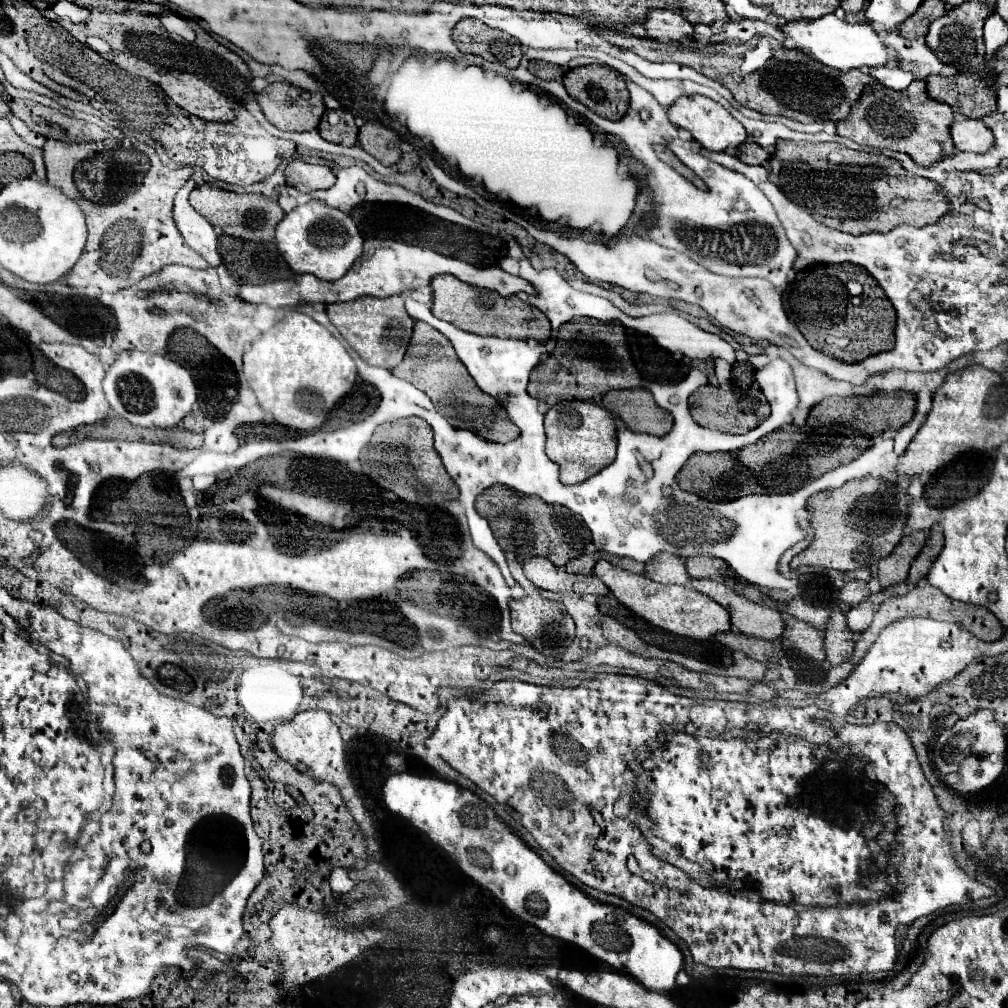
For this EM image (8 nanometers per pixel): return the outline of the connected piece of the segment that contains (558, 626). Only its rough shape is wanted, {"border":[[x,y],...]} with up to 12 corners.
{"border":[[540,594],[512,600],[512,630],[544,656],[574,640],[564,604]]}

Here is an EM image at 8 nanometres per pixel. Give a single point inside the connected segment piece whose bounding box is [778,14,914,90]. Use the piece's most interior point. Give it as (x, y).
(841, 45)

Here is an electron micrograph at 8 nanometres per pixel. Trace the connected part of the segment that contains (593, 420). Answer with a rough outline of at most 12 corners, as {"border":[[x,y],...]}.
{"border":[[594,402],[546,412],[546,454],[564,484],[616,456],[614,418]]}

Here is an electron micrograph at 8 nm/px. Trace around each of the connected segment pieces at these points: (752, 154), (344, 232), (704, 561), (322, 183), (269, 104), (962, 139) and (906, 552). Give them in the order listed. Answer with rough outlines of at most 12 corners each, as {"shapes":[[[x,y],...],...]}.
{"shapes":[[[748,142],[736,148],[744,164],[766,164],[770,152]],[[312,200],[276,226],[296,274],[338,280],[362,254],[350,216]],[[710,556],[686,558],[692,578],[724,576],[728,566]],[[302,160],[286,166],[286,180],[300,192],[326,190],[336,176],[328,166]],[[276,82],[256,100],[286,132],[314,130],[326,112],[322,94]],[[958,116],[952,124],[956,150],[984,154],[994,146],[992,130]],[[906,534],[890,556],[878,562],[882,588],[906,580],[926,534]]]}

